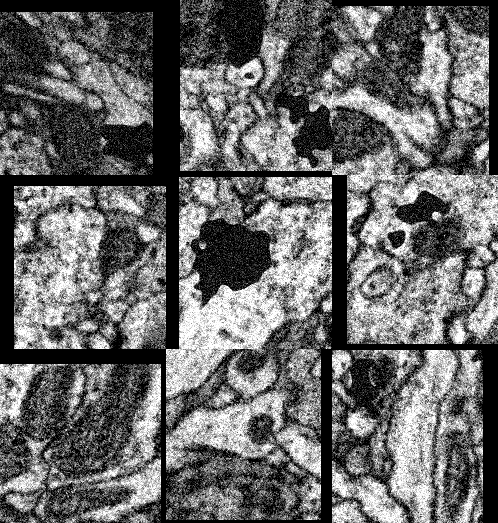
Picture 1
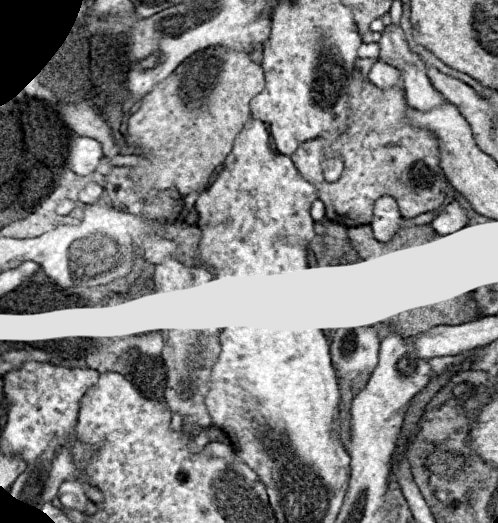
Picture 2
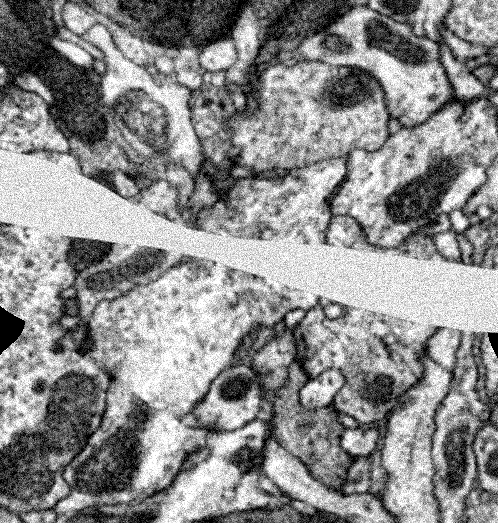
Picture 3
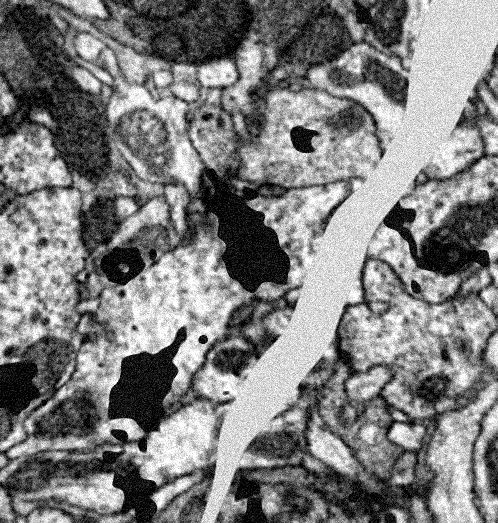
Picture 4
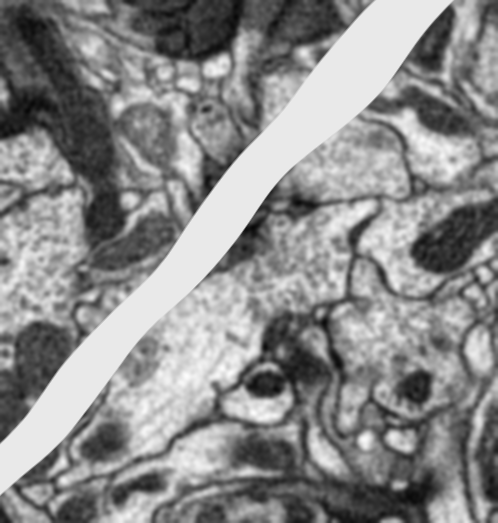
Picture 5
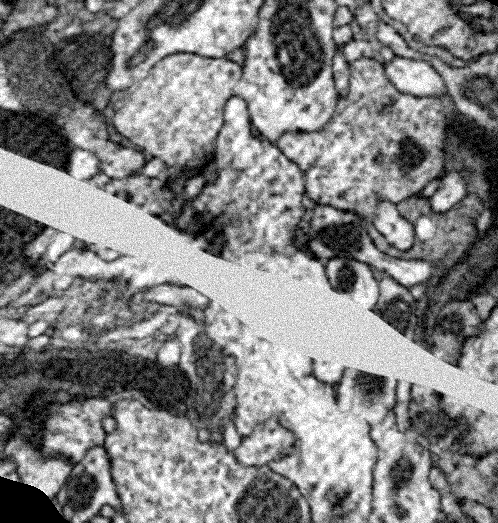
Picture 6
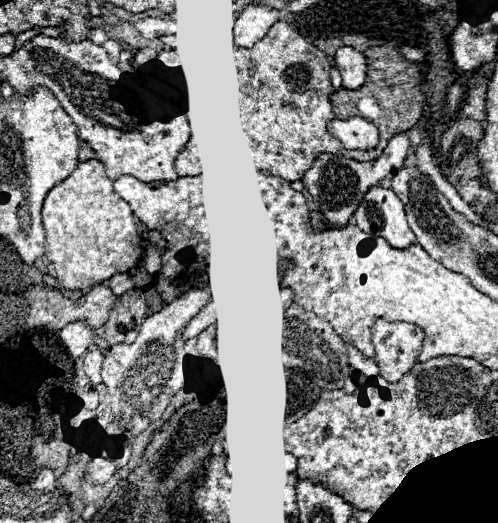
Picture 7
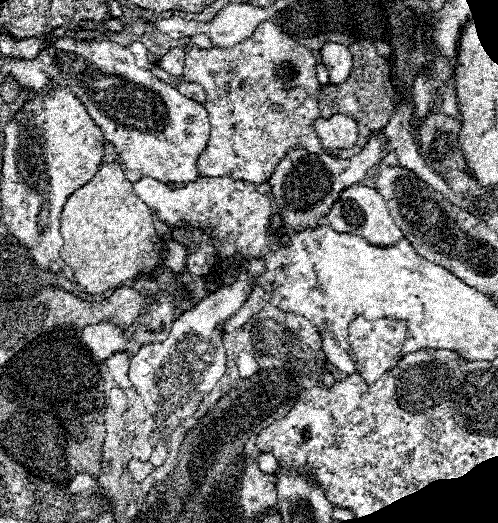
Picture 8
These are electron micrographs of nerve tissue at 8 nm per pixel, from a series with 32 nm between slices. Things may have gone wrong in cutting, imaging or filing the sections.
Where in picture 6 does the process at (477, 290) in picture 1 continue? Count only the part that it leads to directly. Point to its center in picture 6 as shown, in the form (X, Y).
(355, 50)

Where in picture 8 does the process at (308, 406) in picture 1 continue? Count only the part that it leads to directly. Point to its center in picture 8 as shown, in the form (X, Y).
(369, 94)

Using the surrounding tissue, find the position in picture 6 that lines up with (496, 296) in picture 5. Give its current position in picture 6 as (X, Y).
(367, 34)

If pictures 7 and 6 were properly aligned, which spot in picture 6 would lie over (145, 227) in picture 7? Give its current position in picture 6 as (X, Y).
(216, 152)

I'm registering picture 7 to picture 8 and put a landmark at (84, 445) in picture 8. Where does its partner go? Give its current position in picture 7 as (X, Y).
(50, 440)

